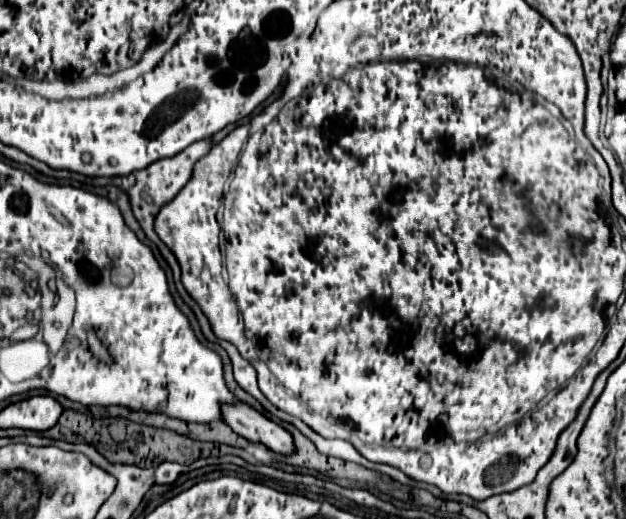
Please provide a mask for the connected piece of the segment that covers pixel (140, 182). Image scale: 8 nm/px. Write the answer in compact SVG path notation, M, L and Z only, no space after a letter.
M199 140L199 142L193 142L191 146L187 146L187 148L185 148L183 152L179 152L177 156L157 160L157 162L153 162L151 166L147 166L147 168L143 168L143 170L131 172L129 176L115 176L115 178L111 178L111 184L121 186L121 188L129 194L135 218L139 220L141 228L145 230L147 238L157 244L157 248L161 250L163 258L169 262L169 266L171 266L171 270L173 270L175 286L177 286L177 290L181 292L181 296L185 296L187 290L183 290L183 284L181 284L181 268L179 268L179 262L177 262L177 258L173 256L173 252L171 252L171 250L161 242L161 238L157 236L157 232L155 232L155 228L153 228L153 222L155 222L155 216L159 214L159 210L161 210L167 202L171 202L171 200L177 196L177 192L191 180L195 164L197 164L203 156L207 156L211 148L213 148L213 140Z

